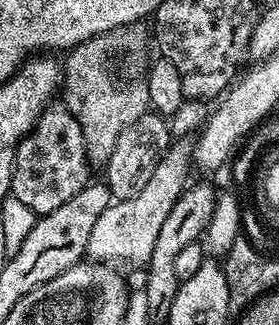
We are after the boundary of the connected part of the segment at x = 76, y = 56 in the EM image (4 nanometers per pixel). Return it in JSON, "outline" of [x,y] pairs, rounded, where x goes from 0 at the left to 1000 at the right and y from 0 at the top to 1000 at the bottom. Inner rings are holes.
{"outline":[[[487,65],[441,83],[412,83],[369,108],[341,108],[226,175],[226,271],[211,298],[240,342],[269,354],[283,403],[297,403],[297,440],[312,452],[323,511],[373,514],[412,465],[412,437],[484,366],[538,345],[534,283],[516,243],[477,249],[466,262],[430,262],[405,234],[419,212],[470,237],[498,215],[541,151],[541,89],[520,65]]]}

